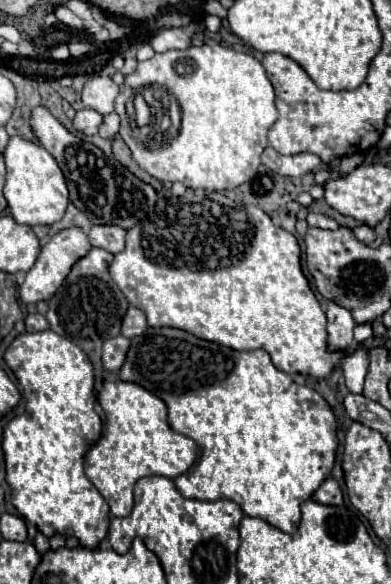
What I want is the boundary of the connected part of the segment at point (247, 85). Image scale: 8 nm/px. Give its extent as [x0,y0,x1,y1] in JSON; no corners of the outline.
[115,44,277,192]

